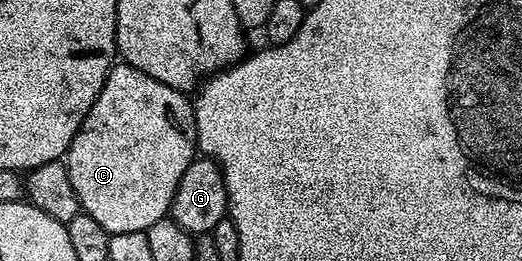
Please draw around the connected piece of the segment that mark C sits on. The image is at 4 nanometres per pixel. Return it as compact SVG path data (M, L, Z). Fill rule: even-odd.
M123 63L113 64L112 70L106 75L106 83L102 83L102 91L98 91L98 99L94 99L94 107L86 115L82 127L74 135L66 154L66 164L70 183L74 183L74 195L78 195L78 203L81 210L90 215L90 219L96 220L110 235L121 233L122 231L146 231L154 223L158 223L162 218L169 216L172 208L172 200L178 191L178 183L182 183L182 175L186 175L186 167L194 160L198 153L196 143L196 114L191 100L188 101L183 92L174 87L166 87L166 83L158 83L158 79L150 79L138 67L130 67Z

